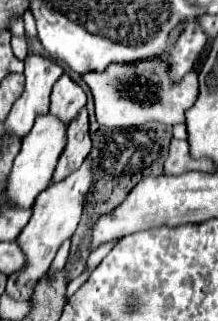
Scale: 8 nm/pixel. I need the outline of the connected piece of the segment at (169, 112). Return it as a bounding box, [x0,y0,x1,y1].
[83,60,199,128]

